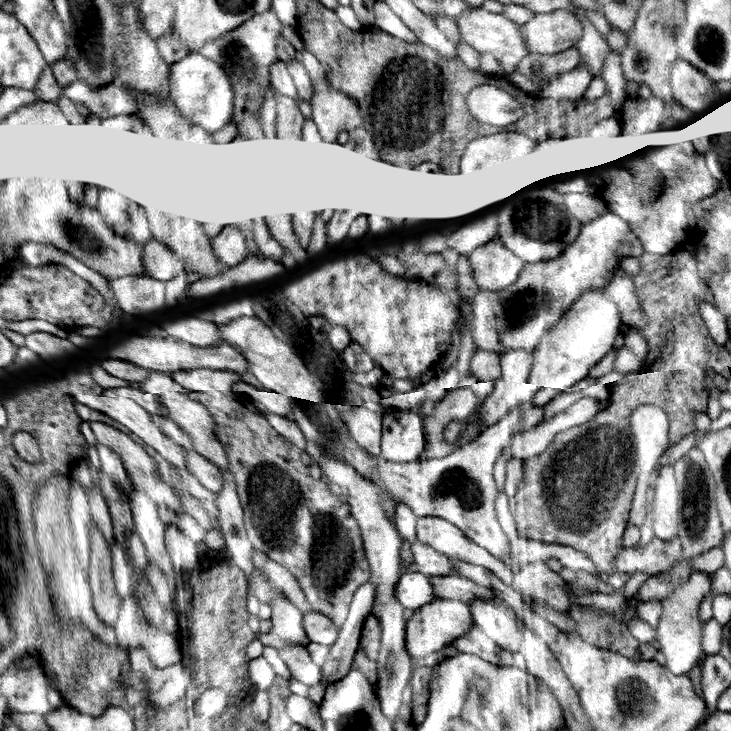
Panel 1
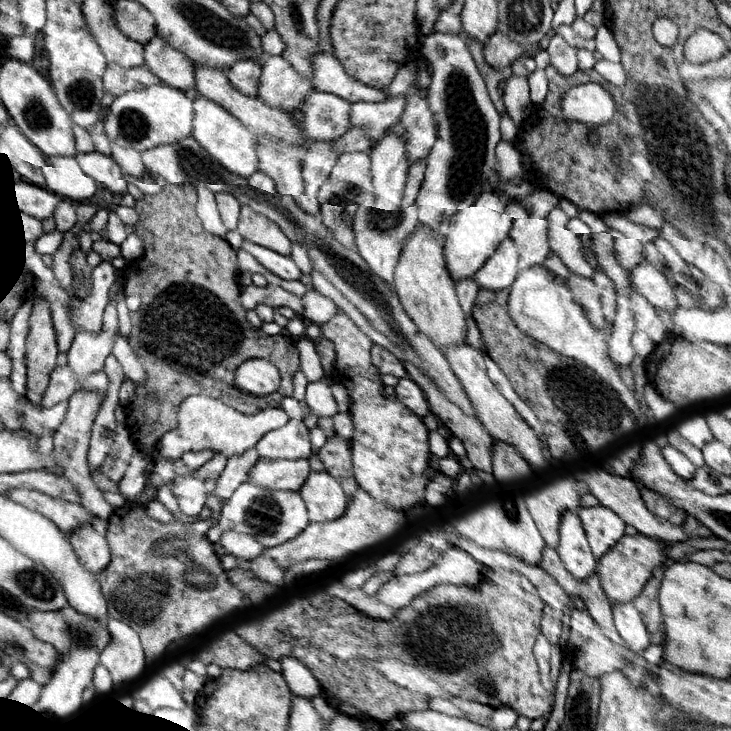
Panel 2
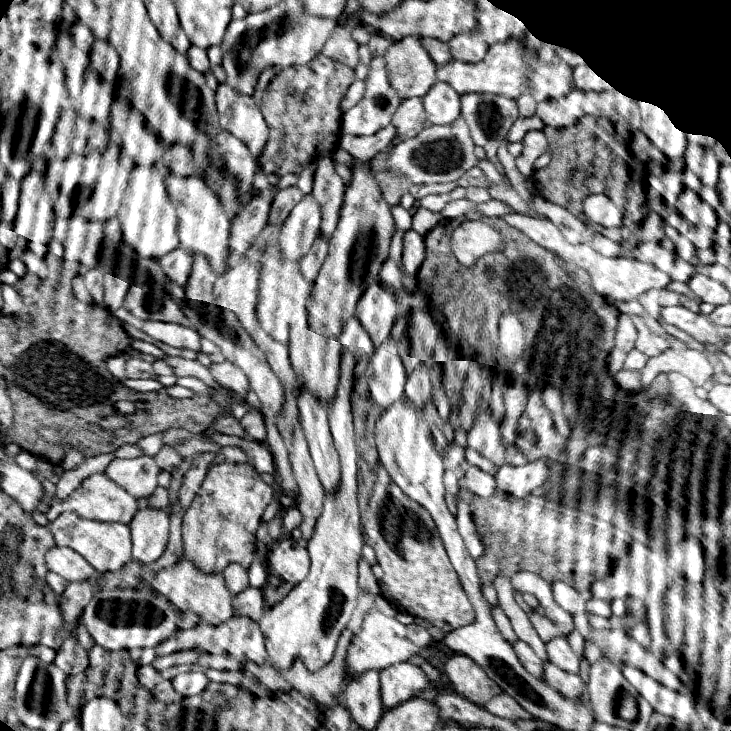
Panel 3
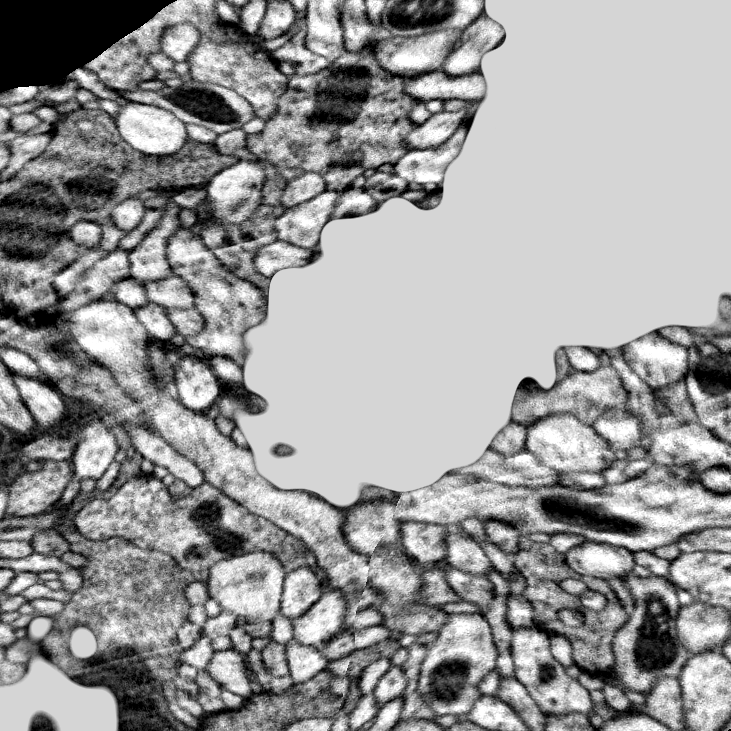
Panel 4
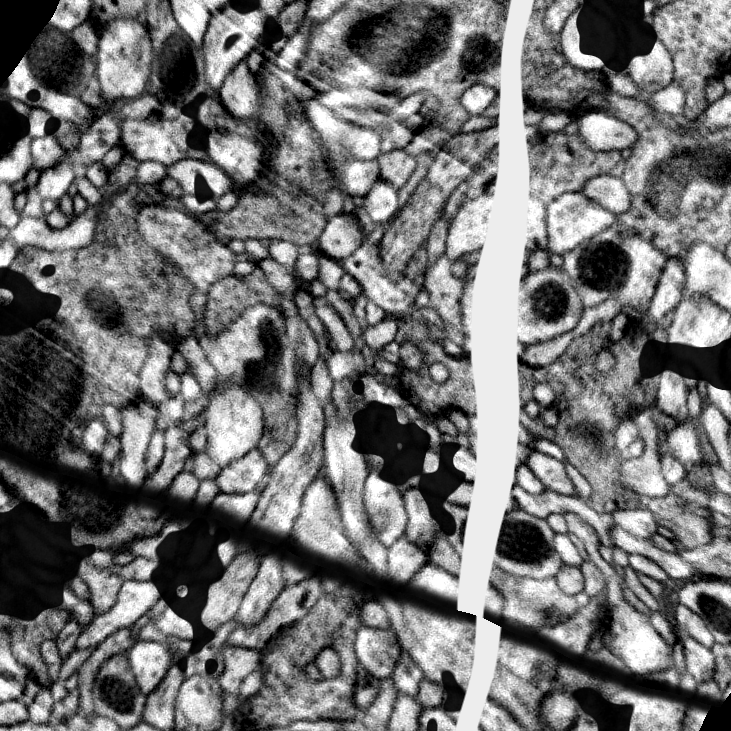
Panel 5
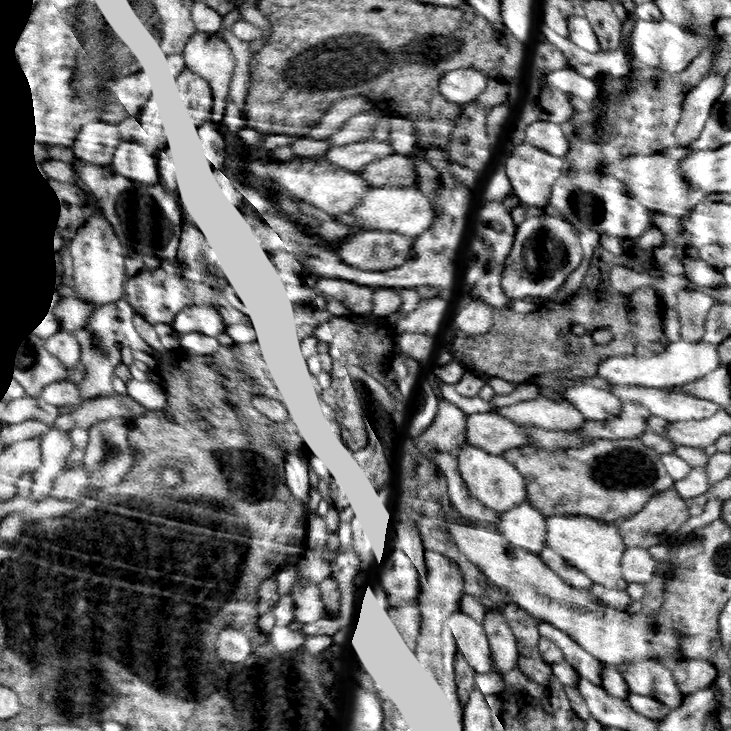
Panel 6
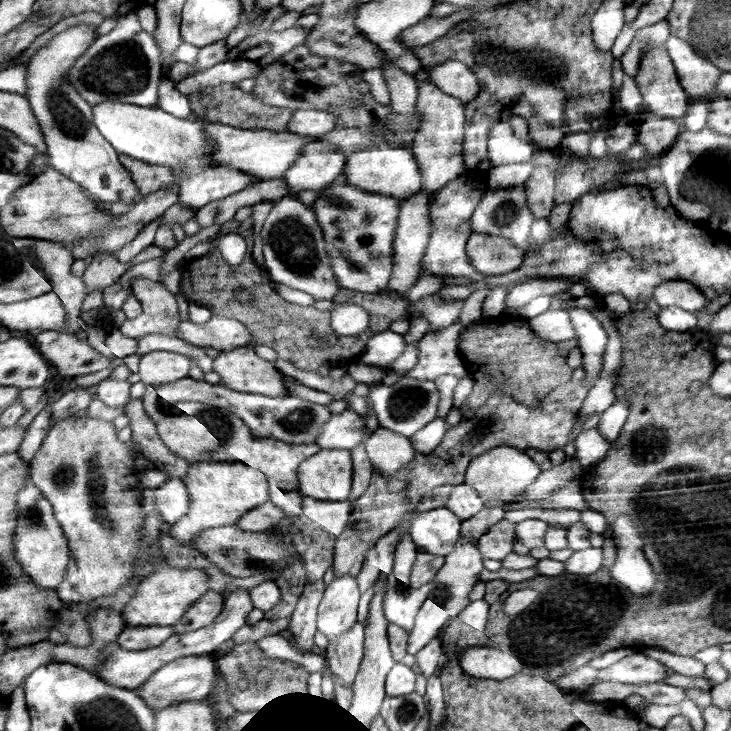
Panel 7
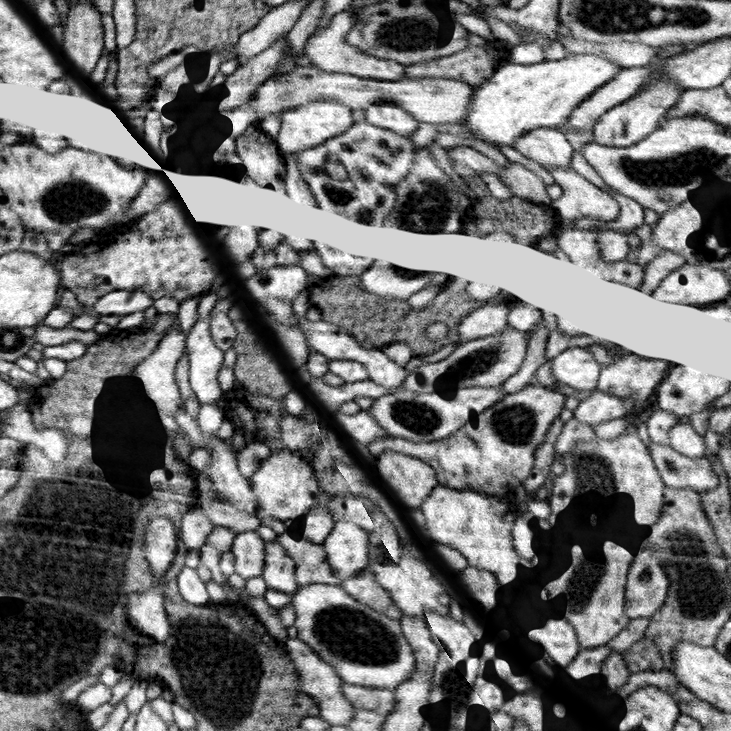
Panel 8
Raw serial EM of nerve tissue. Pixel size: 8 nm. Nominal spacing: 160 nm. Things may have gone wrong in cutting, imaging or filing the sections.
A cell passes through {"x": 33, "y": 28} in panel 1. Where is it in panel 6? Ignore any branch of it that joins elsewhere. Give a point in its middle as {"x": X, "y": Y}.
{"x": 651, "y": 677}

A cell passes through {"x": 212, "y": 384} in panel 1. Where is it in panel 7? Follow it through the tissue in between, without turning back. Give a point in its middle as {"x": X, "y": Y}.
{"x": 464, "y": 501}

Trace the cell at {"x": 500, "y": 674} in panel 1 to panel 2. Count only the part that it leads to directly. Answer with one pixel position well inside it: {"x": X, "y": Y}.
{"x": 712, "y": 622}

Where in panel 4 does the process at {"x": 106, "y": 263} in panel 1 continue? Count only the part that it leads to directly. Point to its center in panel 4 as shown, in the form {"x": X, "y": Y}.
{"x": 648, "y": 649}

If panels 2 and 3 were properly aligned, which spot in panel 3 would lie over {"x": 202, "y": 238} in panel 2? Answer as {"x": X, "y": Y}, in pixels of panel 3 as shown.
{"x": 83, "y": 309}

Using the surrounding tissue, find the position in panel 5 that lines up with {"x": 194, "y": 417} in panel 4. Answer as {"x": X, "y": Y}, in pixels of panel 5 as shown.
{"x": 316, "y": 255}

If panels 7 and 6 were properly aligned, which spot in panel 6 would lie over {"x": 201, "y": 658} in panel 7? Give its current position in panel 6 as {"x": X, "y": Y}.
{"x": 602, "y": 724}

